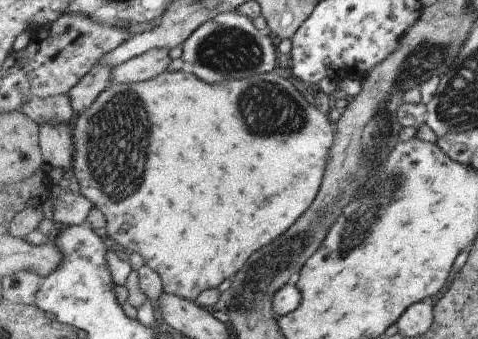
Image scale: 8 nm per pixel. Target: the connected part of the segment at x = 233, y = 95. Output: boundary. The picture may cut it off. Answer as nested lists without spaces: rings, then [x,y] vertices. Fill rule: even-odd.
[[[167,71],[154,79],[144,82],[116,83],[98,95],[98,99],[84,113],[74,117],[73,142],[76,144],[76,162],[70,174],[77,178],[80,191],[100,209],[106,217],[105,236],[119,251],[124,254],[136,252],[143,257],[144,265],[150,266],[162,277],[165,293],[182,296],[194,301],[206,289],[214,289],[238,273],[258,249],[270,245],[288,227],[294,225],[303,213],[316,201],[324,173],[330,161],[330,151],[334,145],[336,133],[324,109],[314,107],[308,97],[304,97],[292,80],[282,76],[279,71],[254,75],[248,79],[232,79],[222,83],[208,83],[192,72]],[[148,149],[150,149],[150,185],[148,185]]]

